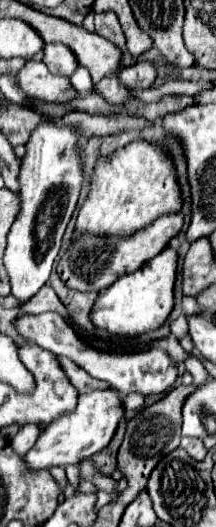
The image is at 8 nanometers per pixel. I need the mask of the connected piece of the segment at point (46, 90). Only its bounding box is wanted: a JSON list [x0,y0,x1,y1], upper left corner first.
[18,60,80,102]

